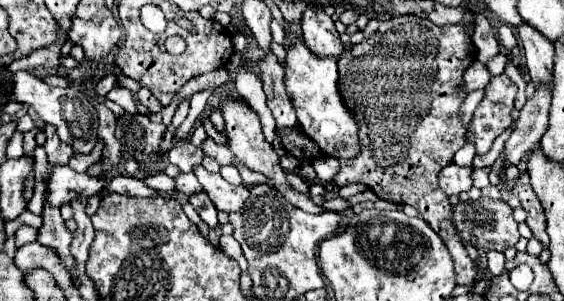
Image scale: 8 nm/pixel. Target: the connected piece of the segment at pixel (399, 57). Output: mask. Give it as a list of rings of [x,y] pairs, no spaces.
[[[394,17],[380,23],[378,35],[346,47],[338,59],[340,95],[360,123],[360,155],[338,159],[340,169],[332,183],[336,187],[364,183],[380,199],[412,205],[448,245],[458,285],[476,283],[478,271],[452,227],[452,205],[438,187],[438,173],[464,145],[466,127],[460,121],[460,105],[466,99],[462,75],[470,55],[474,61],[476,53],[466,27],[438,27],[420,17]]]

